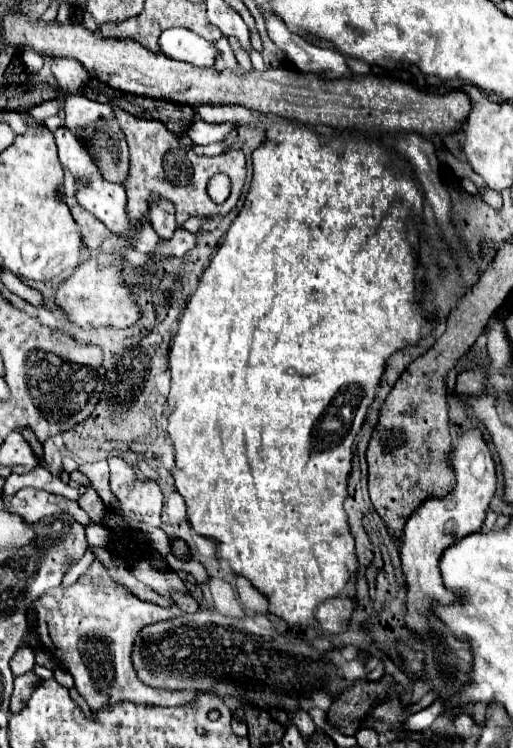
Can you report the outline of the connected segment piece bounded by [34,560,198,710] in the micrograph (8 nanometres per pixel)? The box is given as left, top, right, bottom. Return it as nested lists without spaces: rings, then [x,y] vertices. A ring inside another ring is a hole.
[[[94,560],[74,586],[66,590],[58,588],[42,592],[34,600],[34,610],[38,622],[38,640],[74,676],[80,696],[92,710],[112,706],[118,700],[154,706],[184,706],[196,698],[196,690],[178,692],[150,688],[140,682],[132,664],[132,648],[138,632],[148,624],[176,618],[180,612],[140,600],[122,582],[114,580],[100,560]]]

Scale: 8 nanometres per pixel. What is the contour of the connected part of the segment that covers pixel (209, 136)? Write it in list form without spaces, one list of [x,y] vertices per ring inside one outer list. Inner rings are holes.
[[[196,120],[192,128],[186,132],[188,138],[194,140],[194,144],[212,144],[212,142],[222,142],[234,128],[238,128],[236,122],[204,122]]]

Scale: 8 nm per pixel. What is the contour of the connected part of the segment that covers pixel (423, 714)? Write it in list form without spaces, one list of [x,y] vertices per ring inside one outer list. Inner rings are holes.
[[[438,700],[438,702],[434,702],[434,704],[430,704],[428,708],[424,708],[424,710],[416,712],[416,714],[412,714],[412,716],[408,718],[408,722],[406,722],[406,728],[412,730],[412,732],[426,730],[426,728],[430,728],[430,724],[440,716],[442,710],[444,710],[444,704]]]

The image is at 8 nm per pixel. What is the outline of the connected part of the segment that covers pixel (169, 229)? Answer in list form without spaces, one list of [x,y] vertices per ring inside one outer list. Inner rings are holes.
[[[160,200],[160,204],[156,204],[156,208],[152,208],[152,220],[150,222],[152,222],[152,228],[156,230],[156,234],[160,236],[160,240],[172,238],[172,234],[176,230],[172,204],[164,204]]]

